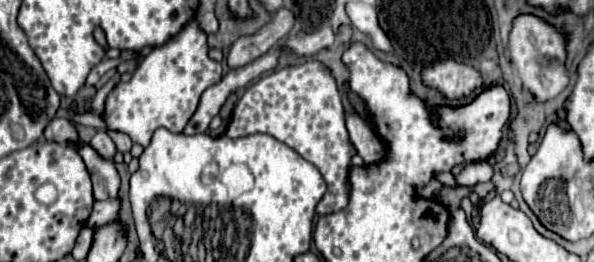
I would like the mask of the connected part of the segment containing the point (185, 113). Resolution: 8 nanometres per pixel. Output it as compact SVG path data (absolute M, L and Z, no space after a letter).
M191 19L171 41L143 57L133 77L125 83L117 83L105 99L101 119L109 131L121 131L129 135L133 143L147 147L155 129L165 127L173 133L181 133L195 113L203 91L221 81L221 63L207 55L207 33L199 27L197 19Z

